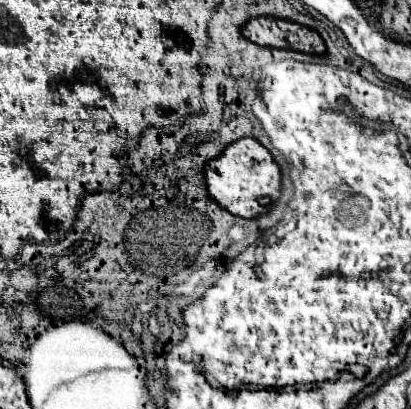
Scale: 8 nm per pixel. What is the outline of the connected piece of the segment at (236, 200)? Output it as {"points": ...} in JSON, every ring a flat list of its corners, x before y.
{"points":[[245,137,239,141,233,141,225,147,221,155,215,159,209,159,203,167,203,177,207,183,209,197,227,209,233,215,239,217,257,217,265,211,265,207,259,205,259,197,271,197,273,201,279,197,281,187,281,169,273,161,271,153,255,139]]}

